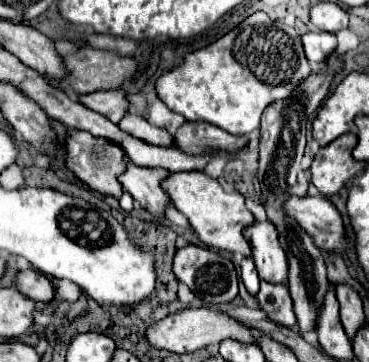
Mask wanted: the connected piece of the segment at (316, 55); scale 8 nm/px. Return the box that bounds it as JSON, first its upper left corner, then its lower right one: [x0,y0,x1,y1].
[302,30,336,62]

